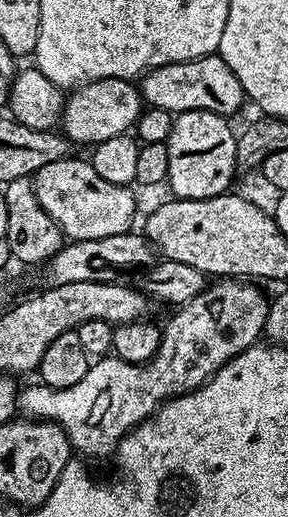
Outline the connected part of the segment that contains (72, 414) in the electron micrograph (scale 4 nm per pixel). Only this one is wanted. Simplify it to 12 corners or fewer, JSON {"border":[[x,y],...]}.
{"border":[[233,276],[163,323],[148,362],[104,356],[18,410],[109,454],[169,398],[264,334],[269,299]]}

